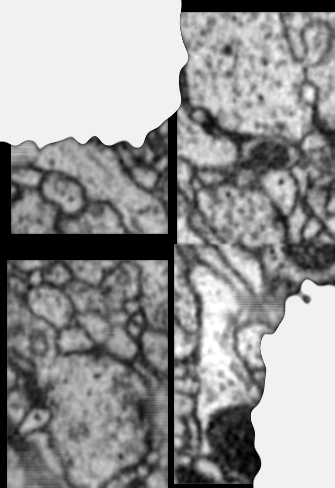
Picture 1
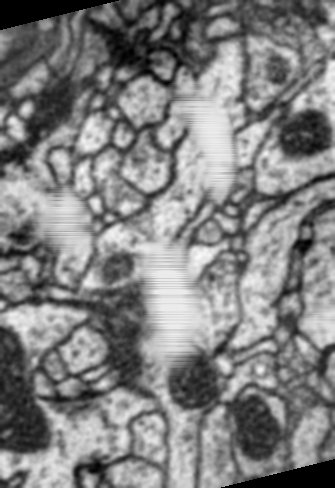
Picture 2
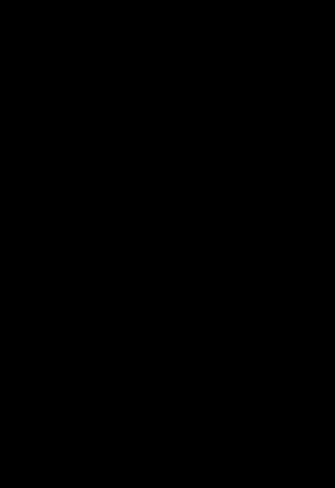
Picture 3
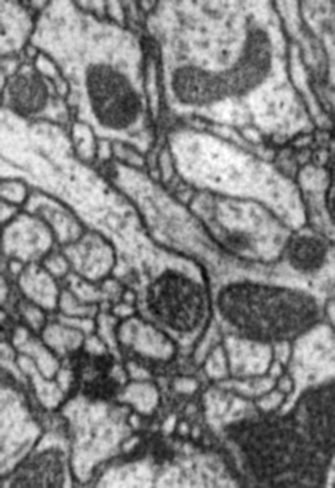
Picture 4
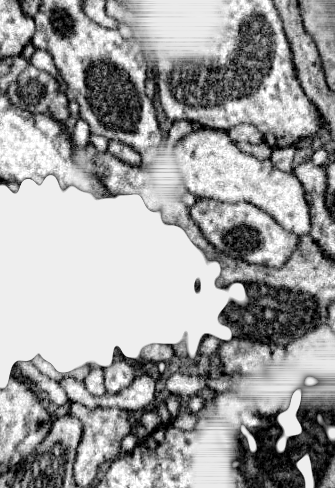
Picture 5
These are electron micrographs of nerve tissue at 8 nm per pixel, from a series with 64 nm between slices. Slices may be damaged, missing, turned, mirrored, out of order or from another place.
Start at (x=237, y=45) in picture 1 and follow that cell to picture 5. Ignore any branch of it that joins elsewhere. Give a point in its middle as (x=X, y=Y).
(x=210, y=73)

